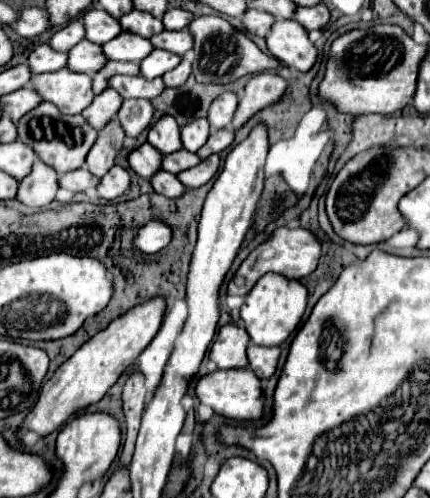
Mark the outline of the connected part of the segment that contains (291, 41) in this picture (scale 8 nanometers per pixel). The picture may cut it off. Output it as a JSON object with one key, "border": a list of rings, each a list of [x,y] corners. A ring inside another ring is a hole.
{"border":[[[295,19],[275,21],[265,41],[273,57],[297,71],[311,69],[317,59],[317,49],[309,41],[307,31]]]}

